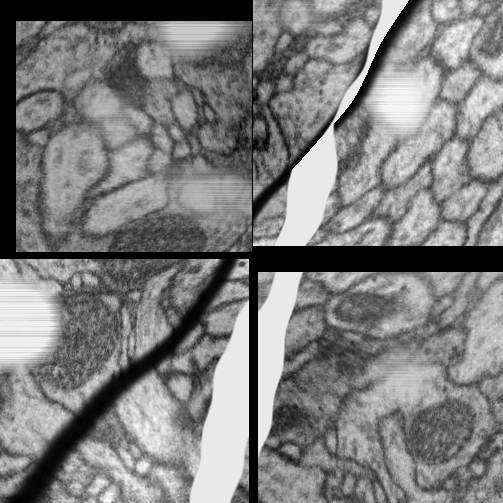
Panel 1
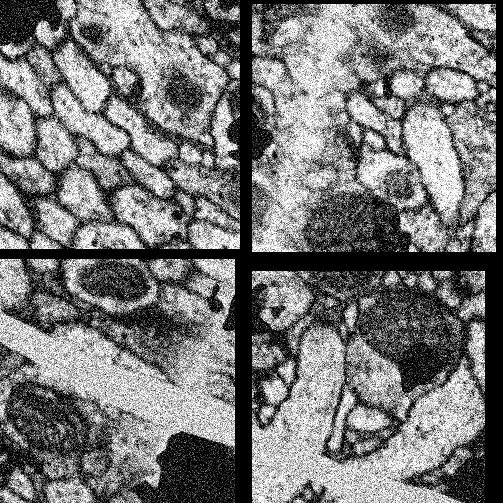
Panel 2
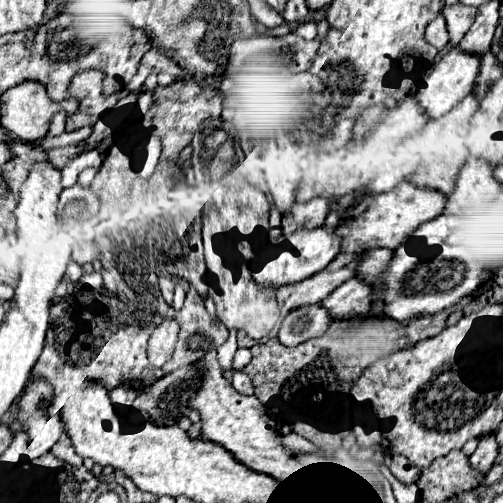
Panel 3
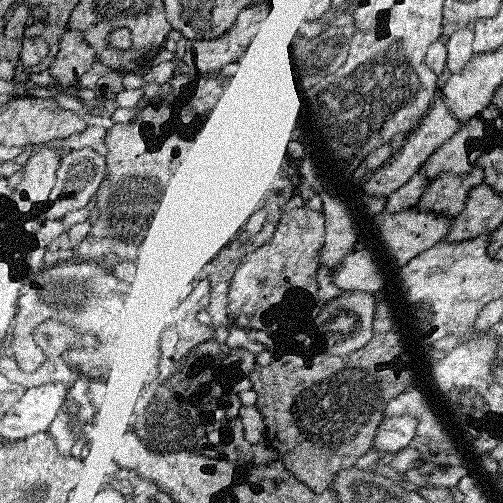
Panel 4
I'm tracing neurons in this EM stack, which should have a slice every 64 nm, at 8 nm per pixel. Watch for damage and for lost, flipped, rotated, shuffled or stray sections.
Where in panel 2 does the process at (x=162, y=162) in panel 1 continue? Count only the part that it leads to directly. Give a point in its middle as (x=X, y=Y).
(x=376, y=142)

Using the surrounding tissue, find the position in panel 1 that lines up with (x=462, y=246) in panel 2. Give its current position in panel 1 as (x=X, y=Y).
(x=30, y=276)

